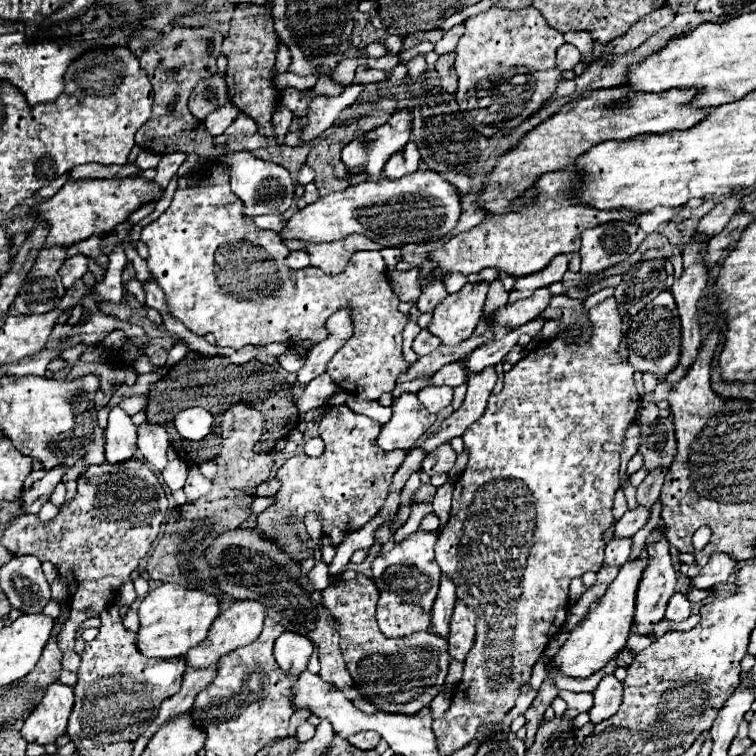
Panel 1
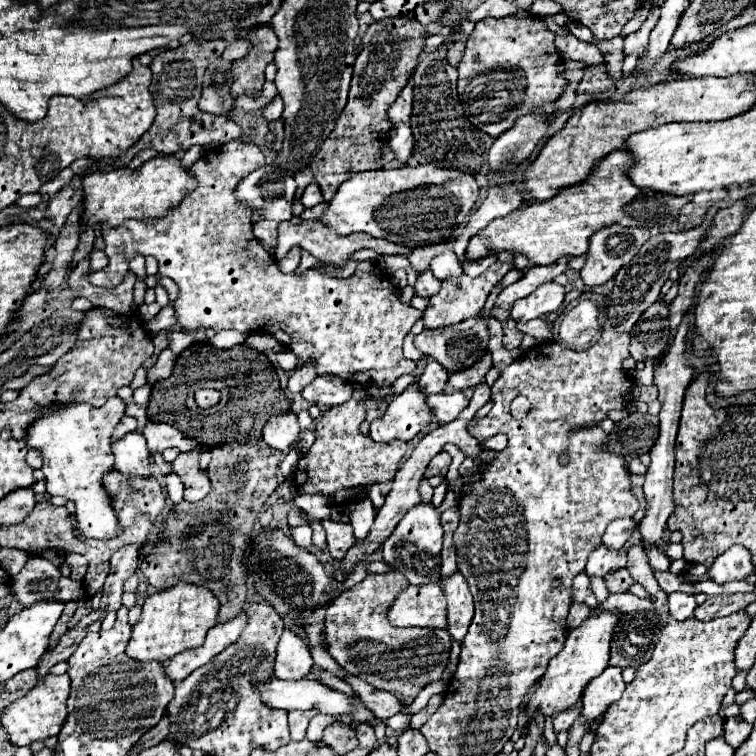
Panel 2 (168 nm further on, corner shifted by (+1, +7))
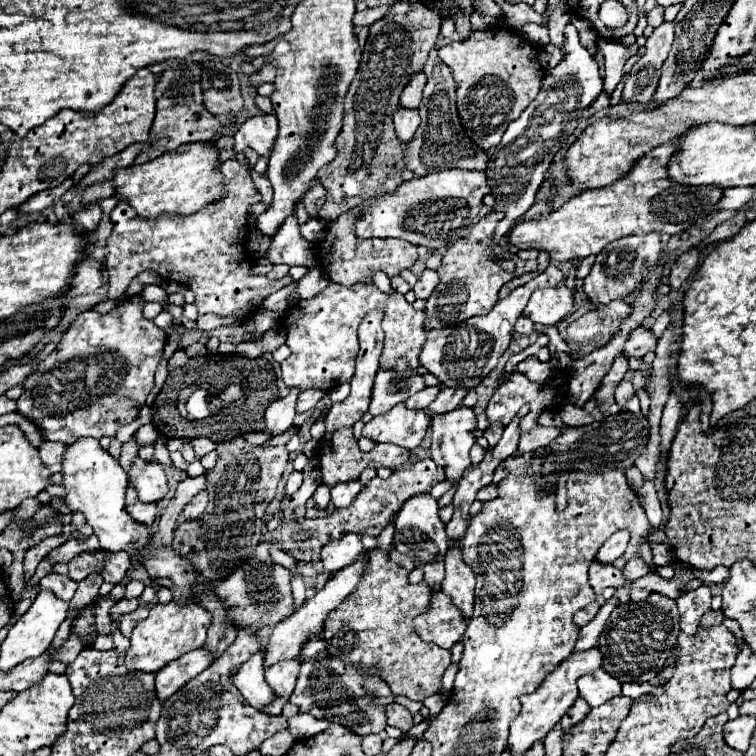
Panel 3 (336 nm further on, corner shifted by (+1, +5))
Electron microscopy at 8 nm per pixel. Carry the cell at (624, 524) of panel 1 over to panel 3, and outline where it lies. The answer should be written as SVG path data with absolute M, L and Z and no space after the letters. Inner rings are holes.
M624 530L612 534L612 536L602 544L602 548L598 550L596 560L602 562L602 564L612 564L616 558L620 558L620 556L626 552L628 540L630 540L630 534L626 534Z

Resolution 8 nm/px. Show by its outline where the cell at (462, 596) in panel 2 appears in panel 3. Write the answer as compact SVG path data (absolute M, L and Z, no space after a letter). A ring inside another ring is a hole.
M462 542L450 544L444 564L446 564L446 576L442 582L442 592L452 598L456 608L460 608L466 618L470 618L474 608L476 576L472 568L466 566L466 562L462 560Z

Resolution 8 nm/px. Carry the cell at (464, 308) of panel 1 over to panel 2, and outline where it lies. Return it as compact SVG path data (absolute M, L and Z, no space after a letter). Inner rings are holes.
M492 264L486 272L482 272L478 278L470 278L466 274L458 276L458 278L450 278L450 280L444 280L442 282L442 288L438 294L434 294L430 298L430 306L426 308L424 312L424 326L426 328L446 328L446 326L454 326L454 324L460 324L468 318L476 318L482 308L484 308L484 302L490 294L490 290L496 286L496 282L502 280L502 276L512 270L512 264Z

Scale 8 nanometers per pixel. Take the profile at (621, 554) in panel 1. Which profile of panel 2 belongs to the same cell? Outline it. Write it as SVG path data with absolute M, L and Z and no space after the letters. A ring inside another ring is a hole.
M600 546L596 548L586 564L586 574L588 576L604 576L616 568L622 568L626 564L626 552L624 548L620 550L612 550L608 546Z

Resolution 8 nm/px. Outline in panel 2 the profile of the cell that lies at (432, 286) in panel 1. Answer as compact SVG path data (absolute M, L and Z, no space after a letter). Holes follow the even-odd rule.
M430 270L422 272L420 278L418 278L418 282L416 282L416 286L414 286L414 292L418 296L424 296L424 298L434 296L438 290L440 290L440 280L436 280Z

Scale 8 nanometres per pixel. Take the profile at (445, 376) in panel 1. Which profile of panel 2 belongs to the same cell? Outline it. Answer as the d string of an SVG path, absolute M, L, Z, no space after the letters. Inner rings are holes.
M428 360L428 366L426 366L424 374L420 376L418 384L424 394L436 394L436 392L444 390L448 376L450 374L446 372L446 368L442 368L442 364L438 364L436 360Z

